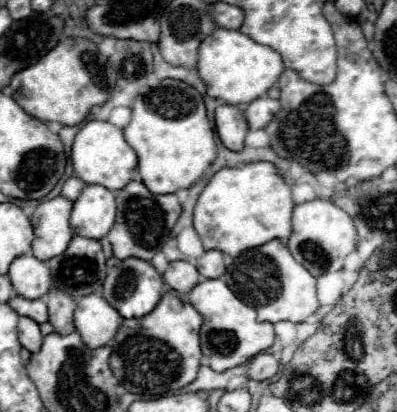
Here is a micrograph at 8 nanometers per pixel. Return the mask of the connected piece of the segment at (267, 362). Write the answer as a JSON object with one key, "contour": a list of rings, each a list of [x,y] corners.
{"contour":[[[260,353],[250,361],[250,369],[246,371],[246,377],[252,381],[266,381],[272,379],[278,373],[278,359],[268,353]]]}

